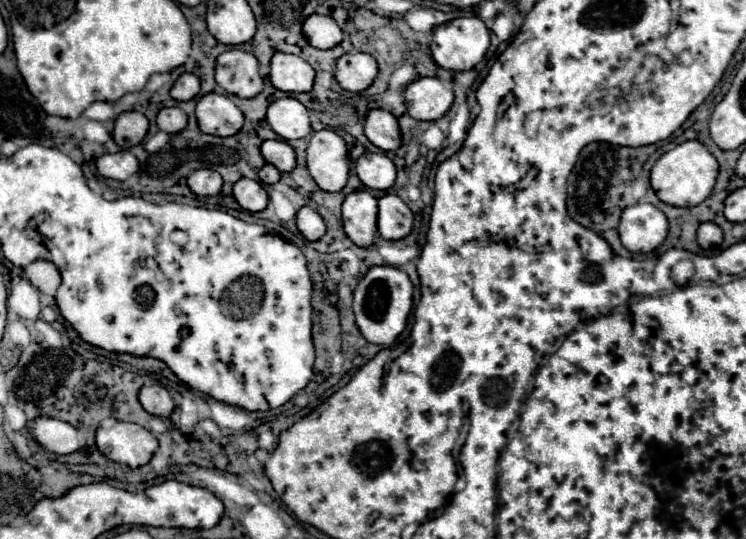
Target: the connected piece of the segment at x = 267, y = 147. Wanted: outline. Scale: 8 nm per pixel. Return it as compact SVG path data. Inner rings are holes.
M284 139L264 141L262 143L262 155L270 165L280 169L282 173L288 173L296 167L296 153Z

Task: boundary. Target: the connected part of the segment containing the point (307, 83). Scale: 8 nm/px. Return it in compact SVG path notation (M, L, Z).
M276 53L270 63L270 81L286 93L306 93L314 85L314 69L304 59L288 53Z

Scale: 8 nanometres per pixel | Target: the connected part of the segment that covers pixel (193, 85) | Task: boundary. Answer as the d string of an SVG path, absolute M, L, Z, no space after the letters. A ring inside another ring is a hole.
M182 73L170 91L170 95L176 101L190 101L198 93L200 93L200 79L194 73Z

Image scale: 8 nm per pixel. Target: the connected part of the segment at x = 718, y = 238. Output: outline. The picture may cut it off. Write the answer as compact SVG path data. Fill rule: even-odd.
M702 223L698 229L698 243L702 249L714 249L722 243L722 229L716 223Z

